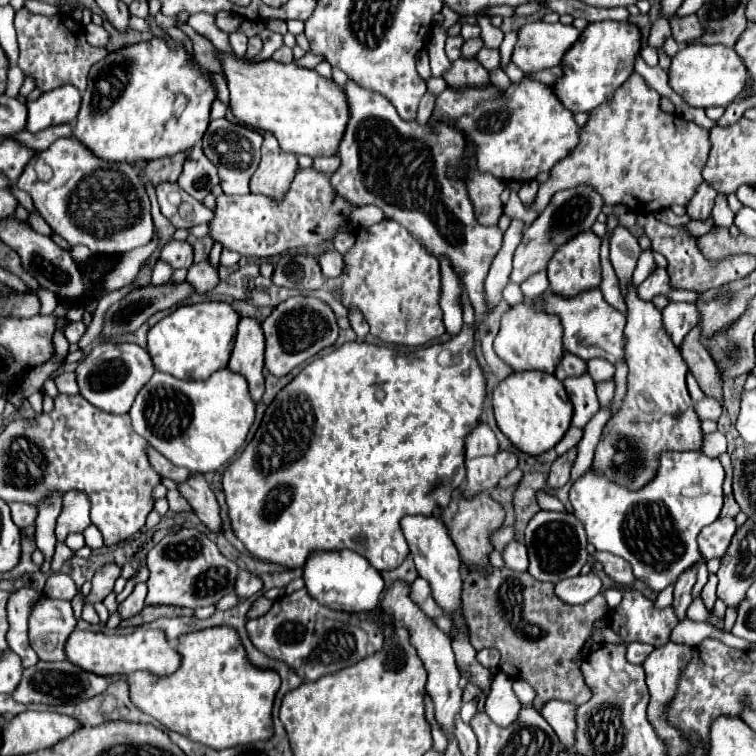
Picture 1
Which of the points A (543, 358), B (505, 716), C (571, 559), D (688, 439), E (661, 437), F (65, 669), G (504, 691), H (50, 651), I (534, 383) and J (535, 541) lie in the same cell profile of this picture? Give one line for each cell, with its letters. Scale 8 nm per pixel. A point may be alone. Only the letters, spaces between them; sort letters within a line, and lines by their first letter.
A
B G
C J
D E
F
H
I

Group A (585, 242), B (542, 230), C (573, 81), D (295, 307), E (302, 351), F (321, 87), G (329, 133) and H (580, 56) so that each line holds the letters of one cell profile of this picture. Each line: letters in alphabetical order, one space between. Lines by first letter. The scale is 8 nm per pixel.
A
B
C H
D E
F G

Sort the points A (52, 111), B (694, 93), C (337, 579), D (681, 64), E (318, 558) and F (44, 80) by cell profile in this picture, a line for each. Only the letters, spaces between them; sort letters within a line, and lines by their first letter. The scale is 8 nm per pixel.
A
B D
C E
F

